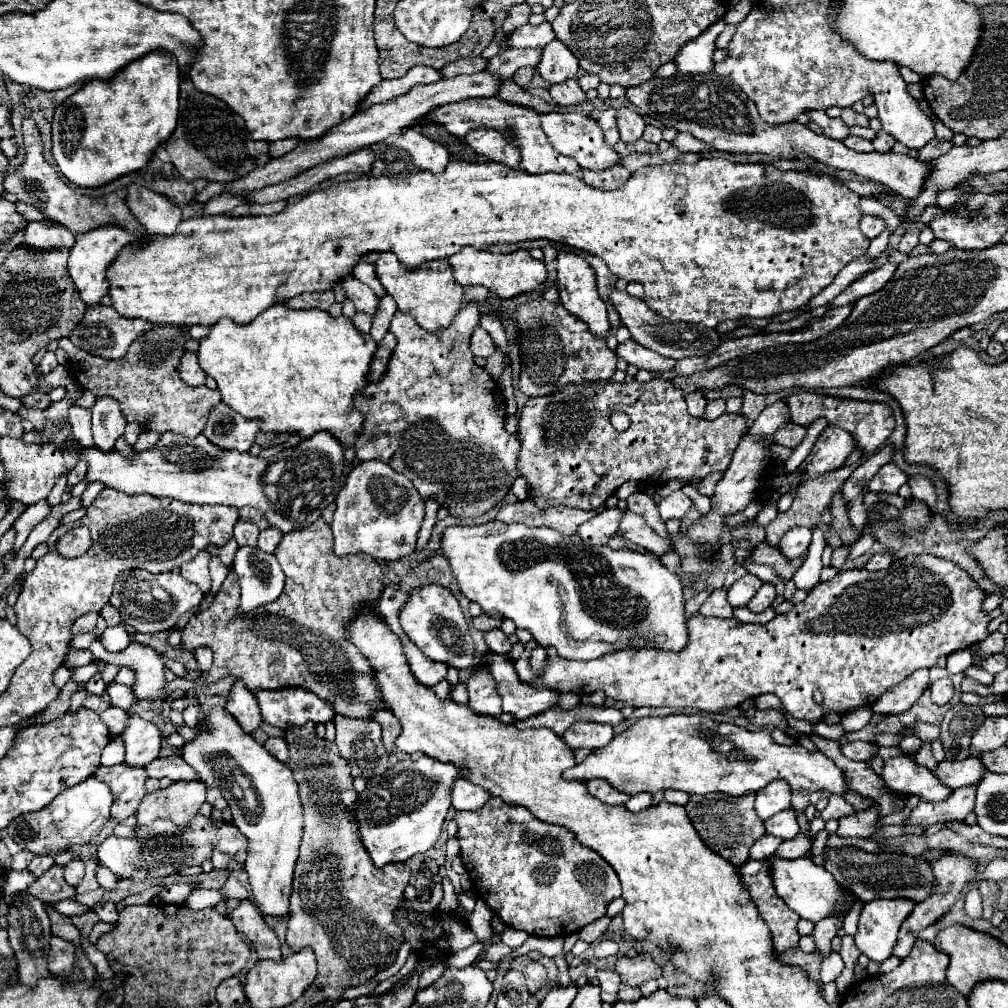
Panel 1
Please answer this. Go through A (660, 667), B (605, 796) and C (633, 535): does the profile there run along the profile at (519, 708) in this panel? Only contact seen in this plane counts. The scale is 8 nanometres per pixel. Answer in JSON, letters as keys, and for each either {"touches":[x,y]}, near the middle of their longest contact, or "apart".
{"A":{"touches":[533,684]},"B":"apart","C":"apart"}

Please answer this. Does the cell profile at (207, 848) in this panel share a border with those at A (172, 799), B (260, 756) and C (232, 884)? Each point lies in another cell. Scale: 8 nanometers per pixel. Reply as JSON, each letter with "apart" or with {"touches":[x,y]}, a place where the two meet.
{"A":{"touches":[169,819]},"B":{"touches":[240,833]},"C":"apart"}

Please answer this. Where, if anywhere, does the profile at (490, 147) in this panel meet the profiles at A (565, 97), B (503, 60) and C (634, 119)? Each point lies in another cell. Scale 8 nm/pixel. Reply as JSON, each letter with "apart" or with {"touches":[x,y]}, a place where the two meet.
{"A":"apart","B":"apart","C":"apart"}

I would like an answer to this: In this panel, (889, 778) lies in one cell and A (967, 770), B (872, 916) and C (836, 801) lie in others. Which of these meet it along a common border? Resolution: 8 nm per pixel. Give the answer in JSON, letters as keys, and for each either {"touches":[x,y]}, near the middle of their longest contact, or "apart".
{"A":{"touches":[940,780]},"B":"apart","C":"apart"}

